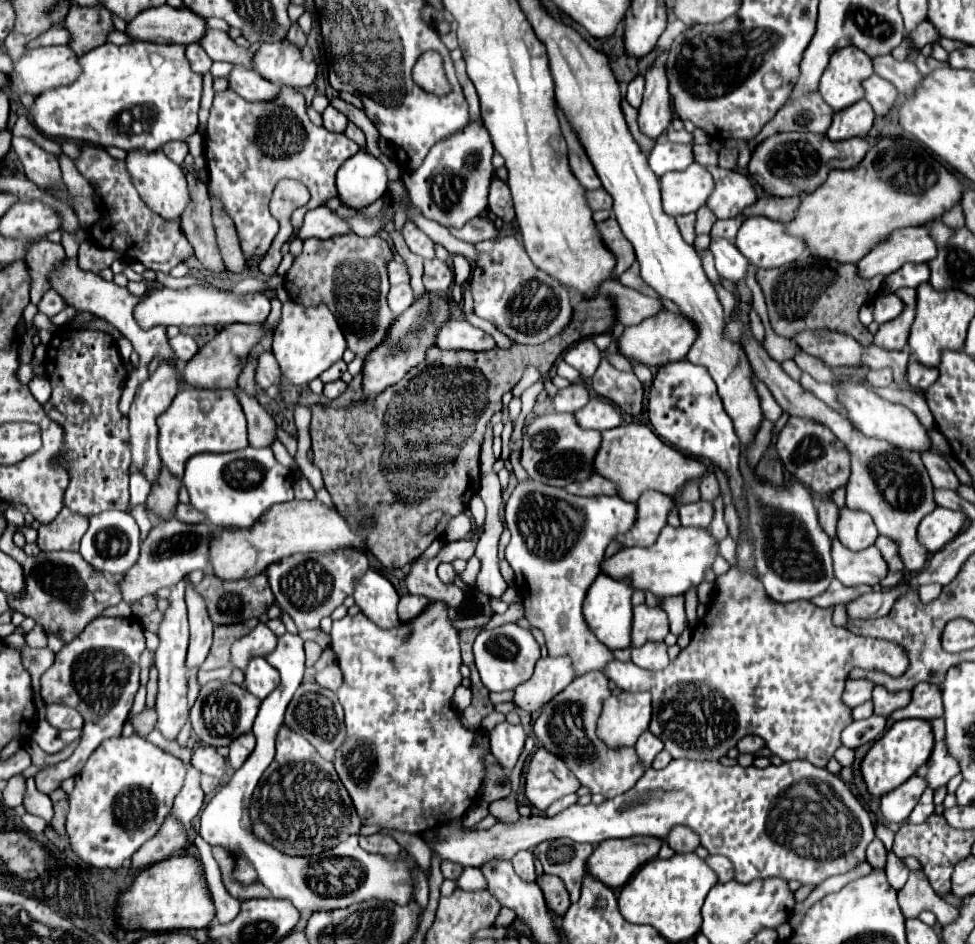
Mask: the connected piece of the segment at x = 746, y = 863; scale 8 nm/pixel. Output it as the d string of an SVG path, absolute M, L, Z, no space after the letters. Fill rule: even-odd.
M671 760L667 768L655 770L649 768L639 782L621 796L605 800L603 804L587 804L587 806L571 806L557 816L531 816L519 818L511 824L495 824L489 830L465 830L453 826L441 826L437 832L427 830L421 834L425 844L431 848L433 856L441 860L451 860L461 866L481 866L485 860L495 858L513 858L519 850L531 850L533 846L555 840L555 838L571 838L575 842L599 844L611 838L631 838L631 836L657 836L665 838L669 828L675 824L683 824L699 834L701 846L709 850L709 854L721 854L731 860L735 870L735 880L741 884L749 884L759 878L783 878L797 880L801 884L821 884L829 876L845 874L865 862L867 844L875 838L875 828L869 812L859 804L849 786L835 774L825 768L811 766L807 760L783 762L781 766L723 766L717 760L697 762L697 760ZM841 822L849 822L845 830L841 830Z

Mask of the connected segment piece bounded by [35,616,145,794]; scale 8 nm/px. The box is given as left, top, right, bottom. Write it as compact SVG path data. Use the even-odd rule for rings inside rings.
M131 616L131 618L95 618L93 622L89 622L85 626L85 630L73 642L65 644L61 648L61 652L57 652L55 664L41 676L41 696L43 696L45 702L63 702L67 706L73 706L75 710L81 712L85 724L83 724L81 742L75 748L75 752L67 760L63 760L63 762L35 774L37 788L43 794L49 794L51 790L59 788L65 778L75 776L103 740L121 736L121 728L123 728L123 724L125 724L125 720L129 716L135 692L139 688L139 656L141 656L143 650L145 650L143 626L139 624L137 618Z

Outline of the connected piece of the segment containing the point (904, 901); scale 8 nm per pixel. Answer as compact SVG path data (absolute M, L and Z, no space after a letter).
M911 874L903 890L899 890L899 908L905 918L915 918L923 910L931 910L937 916L937 922L945 926L947 922L959 918L959 910L945 900L941 900L925 876Z

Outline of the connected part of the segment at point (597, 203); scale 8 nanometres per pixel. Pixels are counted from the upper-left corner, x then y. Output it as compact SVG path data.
M589 190L585 196L587 196L587 204L591 206L593 212L595 212L595 210L611 210L613 200L611 200L611 196L607 194L607 190L605 190L605 192L599 192L599 194L593 194L593 192Z

